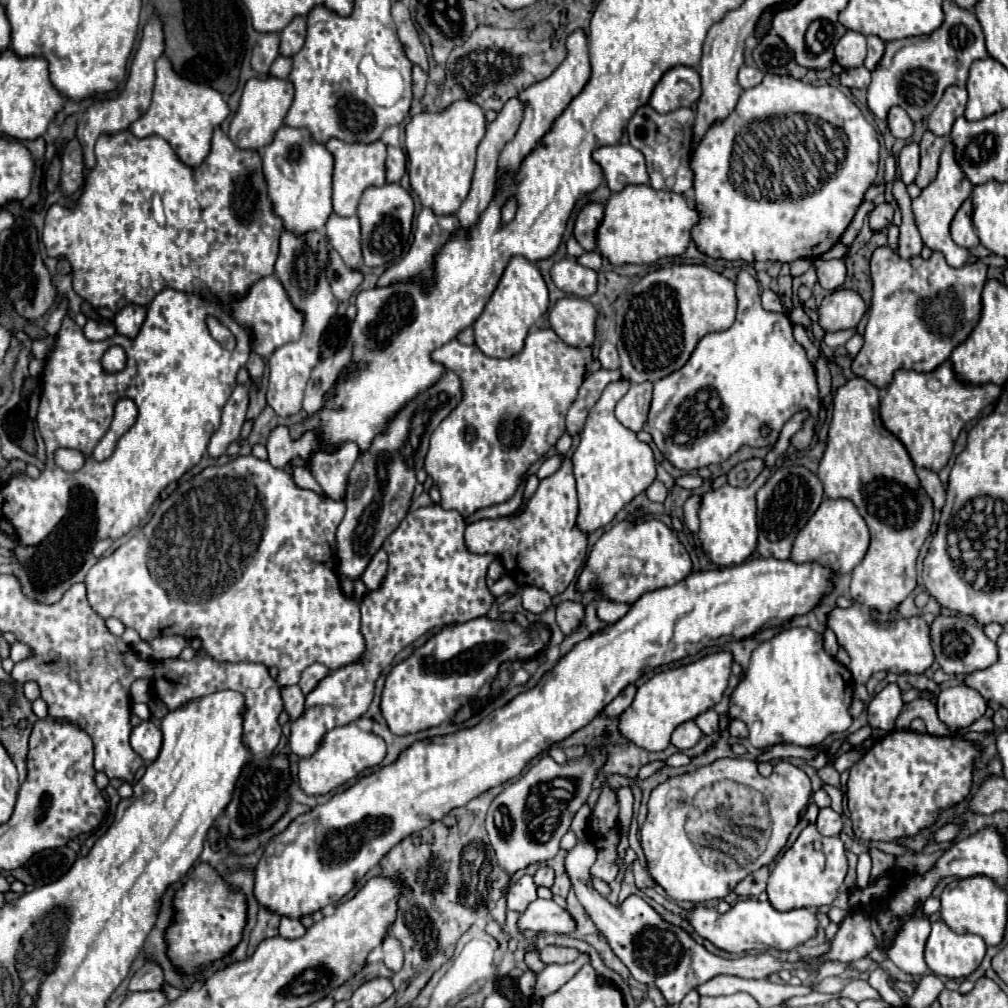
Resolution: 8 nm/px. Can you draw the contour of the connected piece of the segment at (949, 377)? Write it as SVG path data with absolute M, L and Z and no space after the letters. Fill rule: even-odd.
M944 362L928 374L896 372L892 384L882 392L880 418L884 428L904 444L916 468L940 472L952 454L962 426L976 418L984 406L992 404L998 394L1000 388L994 384L968 386L958 382L950 362Z

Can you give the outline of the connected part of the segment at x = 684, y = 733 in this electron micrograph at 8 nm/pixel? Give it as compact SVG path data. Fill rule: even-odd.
M688 720L688 722L680 724L680 726L672 732L672 744L674 744L678 750L686 750L686 748L692 748L692 746L700 740L700 736L702 736L700 728L698 728L692 720Z

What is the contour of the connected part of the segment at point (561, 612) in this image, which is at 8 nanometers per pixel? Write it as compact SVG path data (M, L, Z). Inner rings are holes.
M562 602L556 608L556 622L560 626L560 630L568 636L572 632L576 632L582 622L584 622L584 606L578 602Z

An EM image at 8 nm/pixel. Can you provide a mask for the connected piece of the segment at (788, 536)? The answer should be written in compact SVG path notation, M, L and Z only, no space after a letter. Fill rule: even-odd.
M804 466L778 468L772 478L758 490L758 552L762 558L788 560L796 534L818 510L824 498L822 482Z

